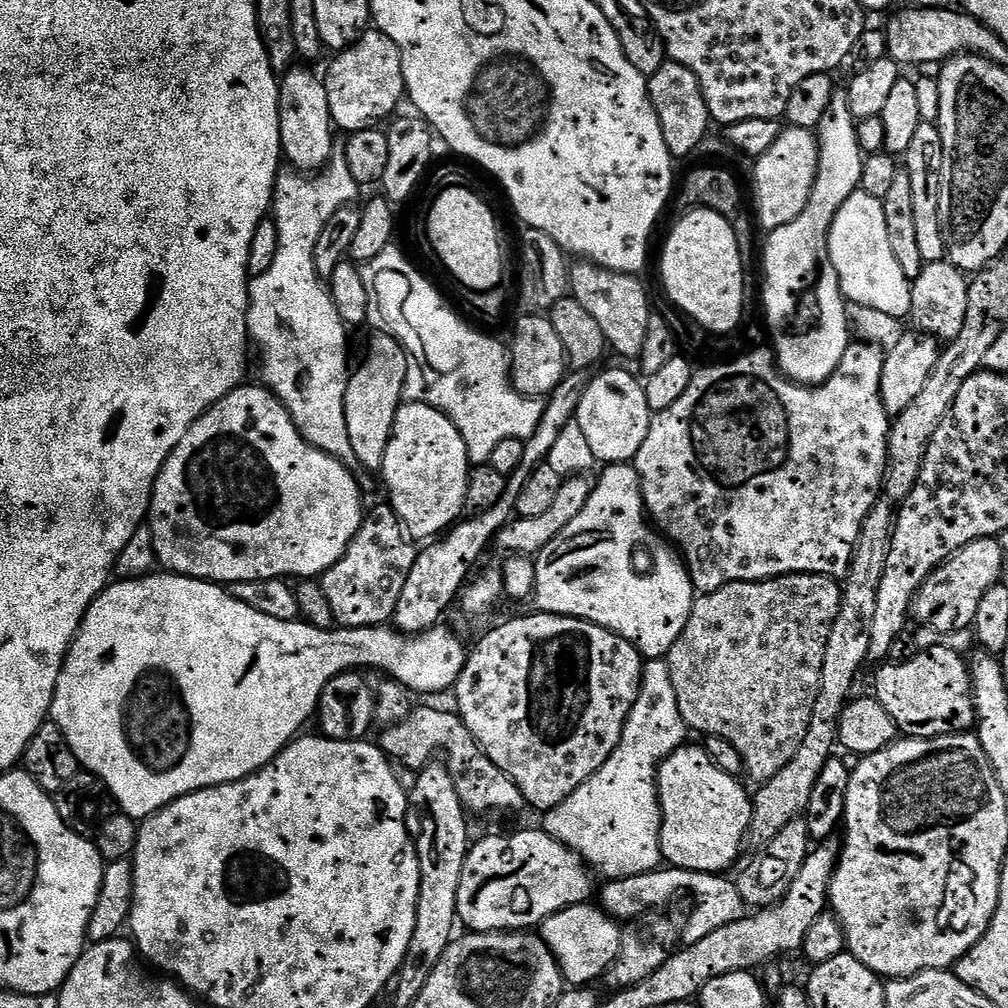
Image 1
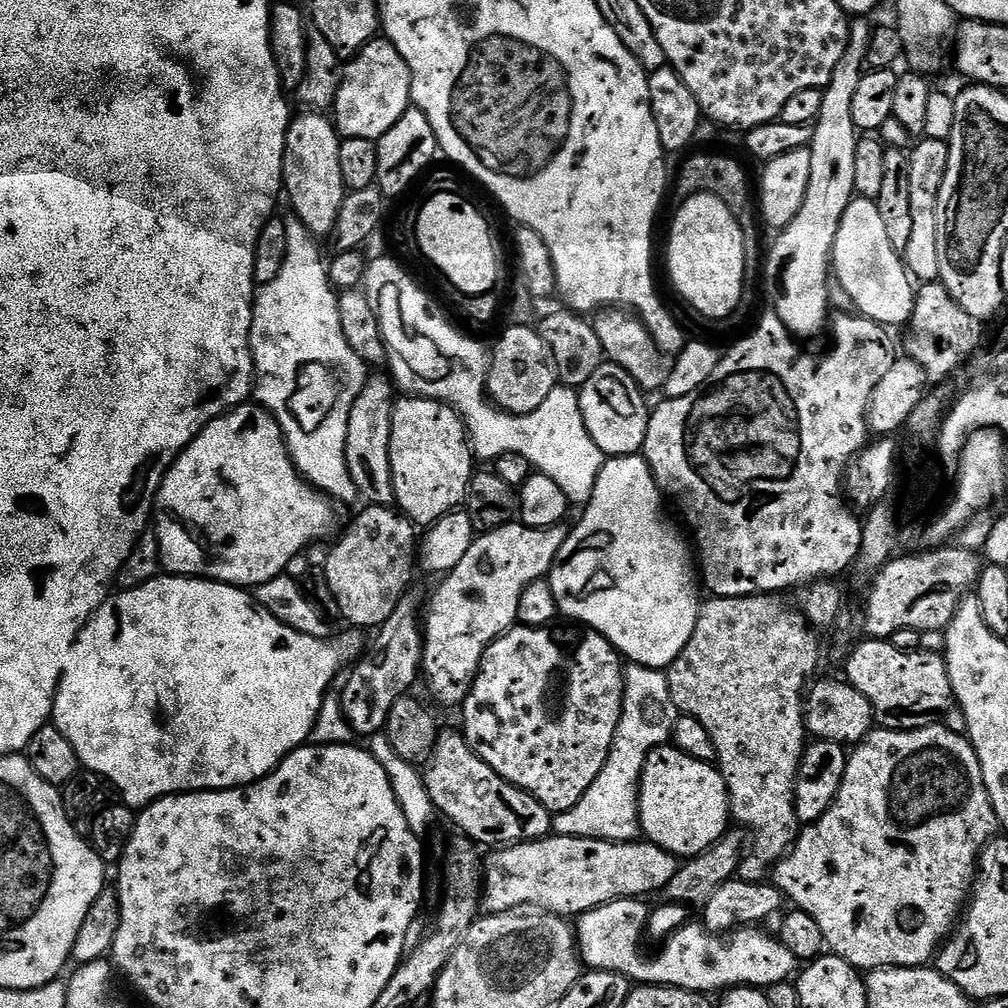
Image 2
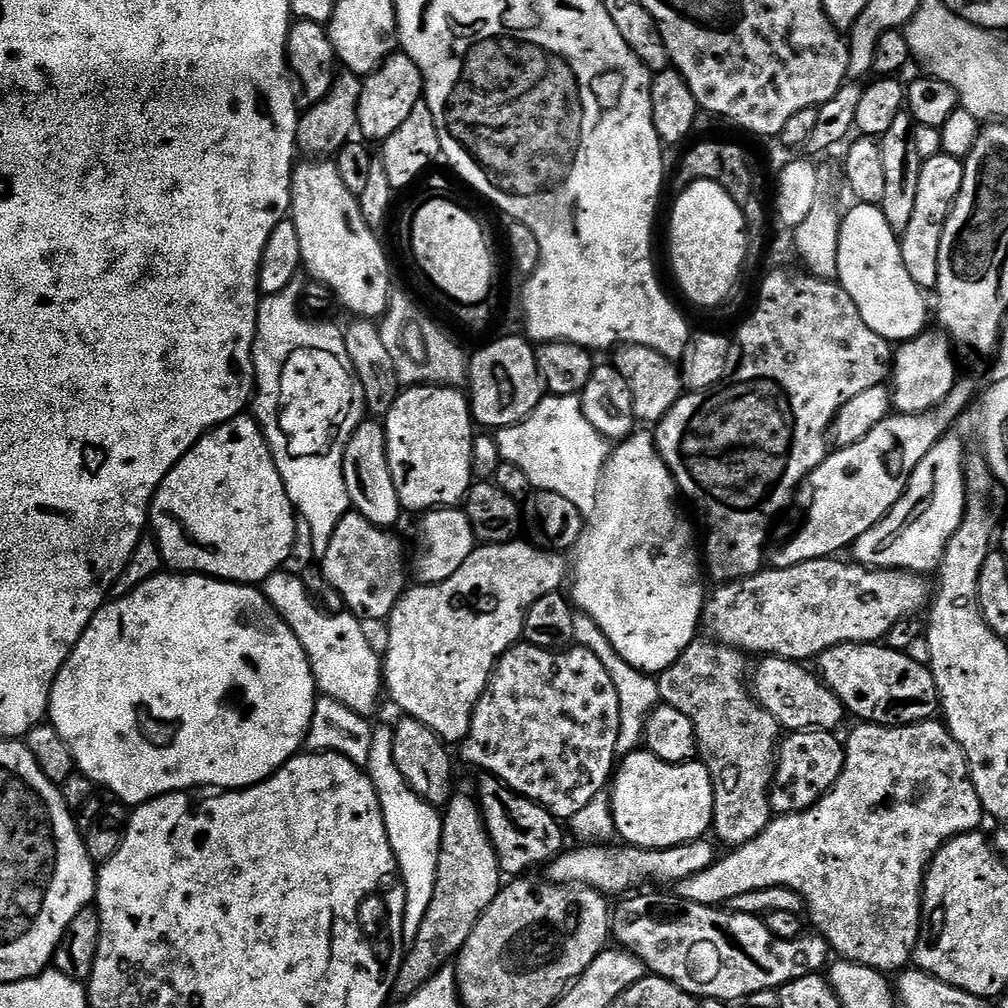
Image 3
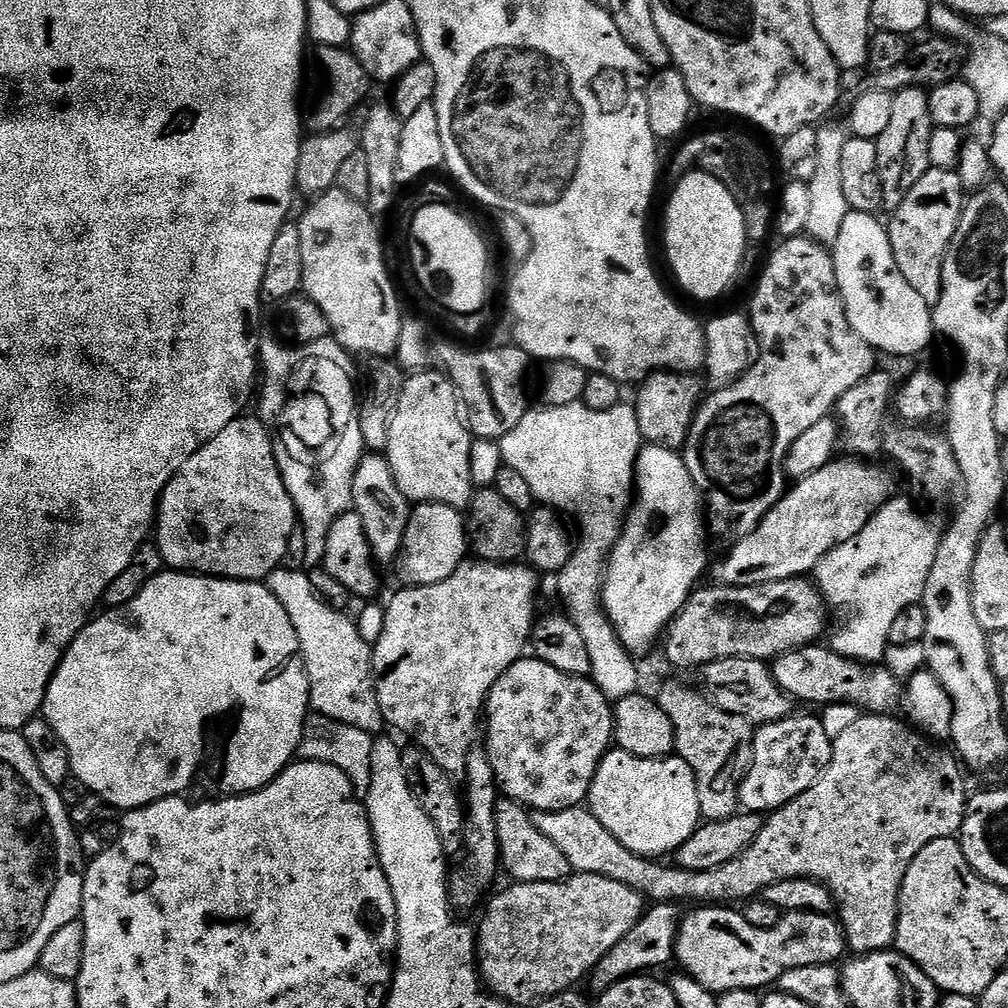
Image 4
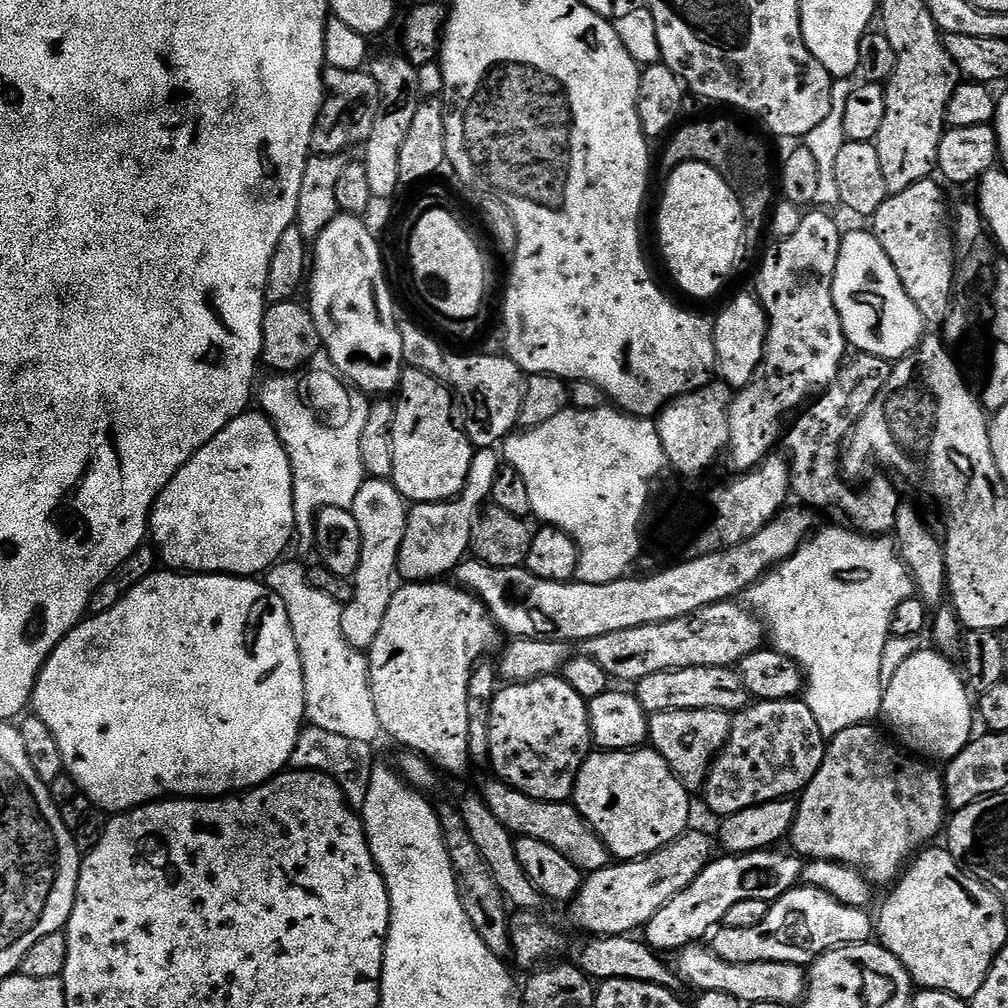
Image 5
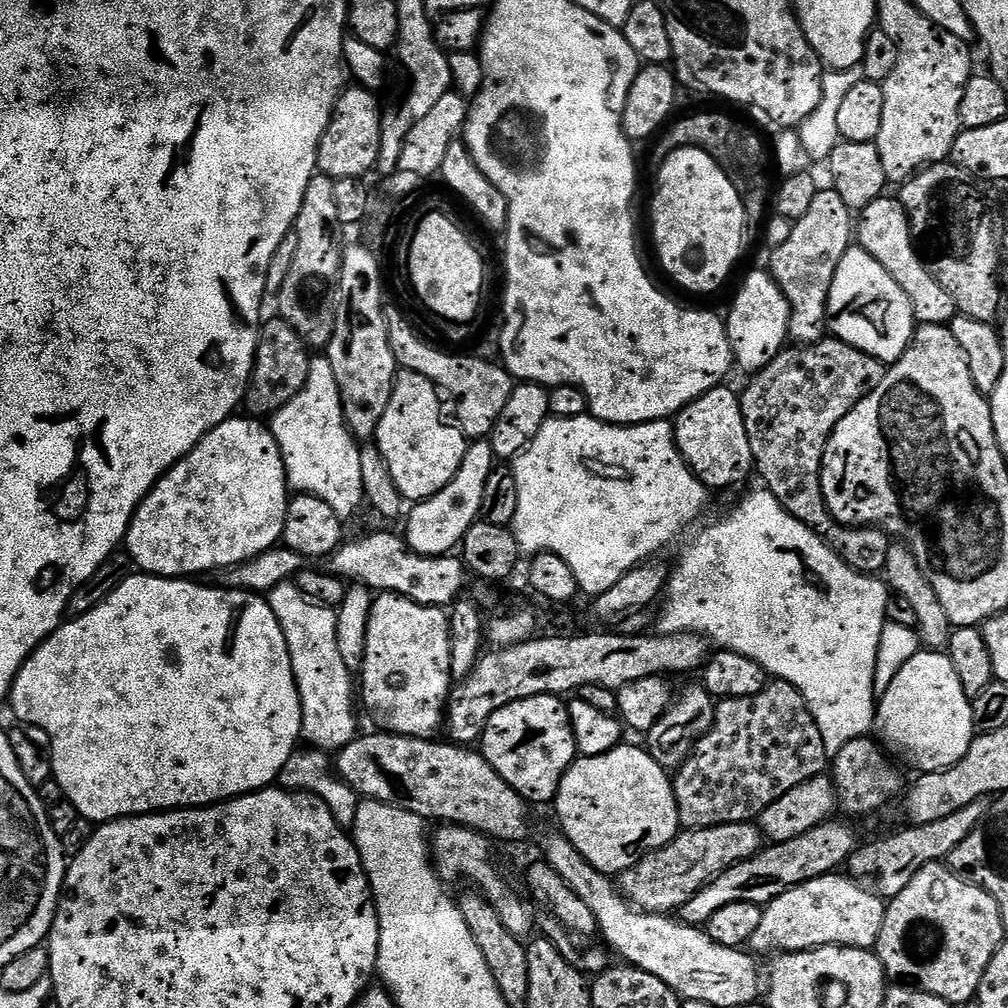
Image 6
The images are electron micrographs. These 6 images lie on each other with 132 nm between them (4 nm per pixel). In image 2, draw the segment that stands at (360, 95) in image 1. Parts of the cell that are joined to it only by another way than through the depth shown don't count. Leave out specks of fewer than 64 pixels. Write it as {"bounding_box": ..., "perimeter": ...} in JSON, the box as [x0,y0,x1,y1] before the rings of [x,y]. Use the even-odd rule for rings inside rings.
{"bounding_box":[334,38,412,142],"perimeter":[[[377,38],[351,57],[339,75],[340,85],[334,105],[334,123],[344,138],[366,138],[379,142],[406,114],[412,104],[412,75],[406,58],[386,38]]]}

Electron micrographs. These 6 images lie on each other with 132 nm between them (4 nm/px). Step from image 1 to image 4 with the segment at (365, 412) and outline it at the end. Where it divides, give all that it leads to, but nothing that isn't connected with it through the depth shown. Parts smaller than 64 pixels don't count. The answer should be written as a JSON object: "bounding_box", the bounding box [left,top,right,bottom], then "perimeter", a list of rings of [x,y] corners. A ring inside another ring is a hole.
{"bounding_box":[352,454,410,561],"perimeter":[[[365,454],[360,457],[360,464],[356,467],[352,503],[354,510],[362,518],[362,526],[366,526],[366,538],[372,547],[373,557],[377,561],[395,561],[404,547],[410,502],[404,497],[402,490],[398,490],[392,467],[383,455]]]}

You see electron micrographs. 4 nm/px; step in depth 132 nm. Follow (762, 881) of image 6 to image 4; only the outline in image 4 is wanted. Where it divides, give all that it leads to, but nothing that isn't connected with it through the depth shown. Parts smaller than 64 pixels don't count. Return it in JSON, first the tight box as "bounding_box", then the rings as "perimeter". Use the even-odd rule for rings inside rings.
{"bounding_box":[590,902,682,990],"perimeter":[[[660,902],[649,907],[641,916],[638,923],[614,946],[608,953],[596,963],[591,973],[590,981],[596,990],[603,990],[617,984],[628,976],[647,973],[648,968],[660,968],[663,964],[673,963],[676,954],[676,933],[682,923],[682,912],[672,902]],[[656,907],[656,908],[652,908]]]}

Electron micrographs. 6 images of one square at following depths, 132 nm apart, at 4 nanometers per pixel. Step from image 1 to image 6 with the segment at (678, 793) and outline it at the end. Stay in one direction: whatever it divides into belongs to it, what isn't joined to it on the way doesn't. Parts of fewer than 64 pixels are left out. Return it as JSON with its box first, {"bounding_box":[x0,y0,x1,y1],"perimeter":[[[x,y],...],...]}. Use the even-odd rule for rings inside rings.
{"bounding_box":[554,743,681,874],"perimeter":[[[621,743],[620,747],[610,750],[606,754],[580,756],[577,758],[566,770],[554,801],[556,816],[560,819],[560,825],[558,825],[559,831],[576,847],[578,854],[582,854],[582,858],[586,858],[586,862],[590,862],[590,866],[594,866],[598,871],[605,874],[622,874],[626,870],[630,870],[640,861],[641,854],[647,854],[658,850],[662,846],[666,846],[675,838],[677,832],[681,831],[678,806],[676,805],[674,790],[672,789],[673,777],[649,754],[647,747],[641,746],[641,748],[635,748],[634,745],[628,743]]]}

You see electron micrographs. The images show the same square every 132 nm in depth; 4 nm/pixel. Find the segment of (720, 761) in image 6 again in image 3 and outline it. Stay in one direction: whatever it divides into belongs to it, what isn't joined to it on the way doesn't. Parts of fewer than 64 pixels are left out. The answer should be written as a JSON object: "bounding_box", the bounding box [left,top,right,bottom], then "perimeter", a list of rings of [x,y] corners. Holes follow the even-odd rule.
{"bounding_box":[768,732,844,816],"perimeter":[[[788,732],[776,749],[776,767],[772,770],[772,787],[768,790],[768,804],[776,816],[804,812],[817,804],[838,782],[844,765],[841,737],[831,732]]]}

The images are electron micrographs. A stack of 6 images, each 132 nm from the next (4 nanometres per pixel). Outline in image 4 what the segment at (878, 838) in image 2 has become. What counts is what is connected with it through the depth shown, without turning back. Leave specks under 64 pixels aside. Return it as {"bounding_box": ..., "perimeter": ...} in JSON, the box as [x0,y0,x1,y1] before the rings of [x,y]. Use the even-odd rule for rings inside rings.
{"bounding_box":[531,714,969,954],"perimeter":[[[861,714],[854,722],[854,726],[849,726],[844,733],[838,734],[833,739],[832,761],[830,762],[830,766],[826,766],[822,778],[818,778],[818,782],[814,782],[814,786],[810,786],[810,790],[806,790],[806,794],[794,798],[794,802],[790,802],[786,806],[779,808],[778,811],[771,813],[765,819],[764,828],[758,834],[758,838],[741,856],[734,858],[730,862],[726,862],[726,866],[718,866],[714,870],[687,872],[686,869],[679,866],[663,868],[660,865],[663,863],[653,862],[647,856],[635,856],[630,850],[626,850],[614,838],[614,834],[610,834],[610,830],[606,830],[602,826],[602,822],[598,822],[598,818],[594,818],[594,814],[584,806],[558,810],[557,812],[533,811],[531,813],[532,821],[534,822],[534,826],[538,826],[538,830],[542,830],[542,834],[546,834],[546,838],[550,838],[550,842],[554,842],[554,846],[558,846],[558,850],[562,850],[562,854],[566,854],[566,862],[570,862],[573,873],[585,872],[586,874],[605,876],[614,882],[622,882],[626,886],[636,889],[637,892],[643,894],[645,897],[651,898],[653,896],[653,901],[656,902],[681,902],[680,900],[724,902],[727,901],[724,900],[727,896],[732,900],[741,899],[740,901],[743,901],[745,898],[752,898],[757,894],[763,893],[764,889],[783,880],[819,880],[820,883],[826,885],[832,891],[833,896],[838,901],[838,919],[844,926],[847,947],[851,951],[853,948],[853,953],[856,954],[878,952],[887,949],[896,939],[896,906],[898,904],[898,894],[902,886],[902,878],[906,878],[906,870],[910,866],[910,862],[914,862],[914,858],[918,854],[918,850],[922,850],[922,846],[930,846],[930,842],[934,842],[938,838],[946,838],[947,836],[955,837],[959,833],[962,822],[964,821],[964,810],[969,797],[969,793],[967,791],[964,792],[964,776],[960,773],[961,765],[958,763],[957,757],[951,751],[948,751],[948,753],[943,752],[940,748],[935,748],[932,745],[935,743],[929,742],[919,731],[913,730],[903,719],[901,720],[895,720],[892,714]]]}

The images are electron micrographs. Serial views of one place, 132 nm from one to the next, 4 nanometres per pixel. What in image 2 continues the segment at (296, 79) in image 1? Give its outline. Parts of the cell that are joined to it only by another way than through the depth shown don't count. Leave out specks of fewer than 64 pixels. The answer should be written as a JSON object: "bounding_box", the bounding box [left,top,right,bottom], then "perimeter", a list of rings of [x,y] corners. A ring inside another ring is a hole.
{"bounding_box":[283,110,346,238],"perimeter":[[[311,110],[301,111],[301,116],[293,115],[288,125],[286,146],[284,147],[284,183],[283,191],[286,200],[292,203],[295,219],[301,220],[308,231],[317,238],[327,237],[338,218],[338,210],[342,210],[342,202],[346,189],[342,182],[342,170],[338,166],[338,150],[342,139],[335,123],[327,115]]]}

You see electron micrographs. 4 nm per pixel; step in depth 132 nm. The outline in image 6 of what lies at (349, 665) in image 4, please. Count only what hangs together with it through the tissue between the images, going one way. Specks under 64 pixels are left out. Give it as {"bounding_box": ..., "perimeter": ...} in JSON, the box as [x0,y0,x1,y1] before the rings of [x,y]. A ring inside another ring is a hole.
{"bounding_box":[266,582,358,754],"perimeter":[[[295,582],[274,586],[267,592],[266,599],[270,610],[274,610],[274,618],[278,618],[278,626],[282,626],[282,634],[286,634],[286,646],[290,650],[290,662],[302,706],[300,735],[303,743],[329,754],[340,752],[358,735],[358,696],[352,693],[354,674],[346,662],[342,662],[342,654],[338,651],[337,609],[306,598]]]}

